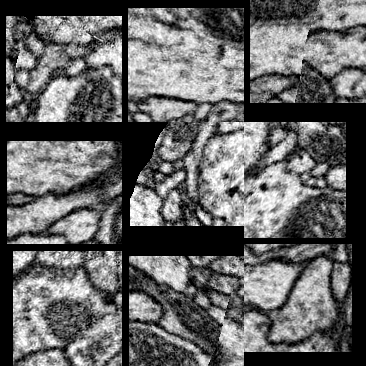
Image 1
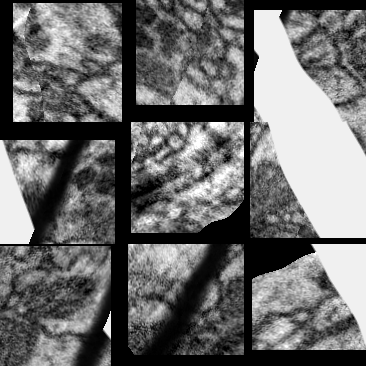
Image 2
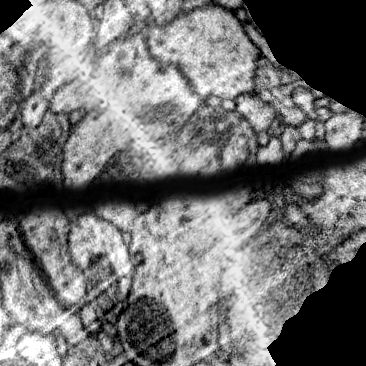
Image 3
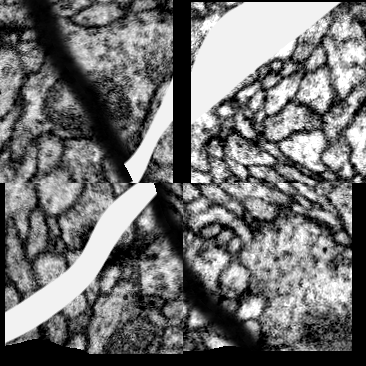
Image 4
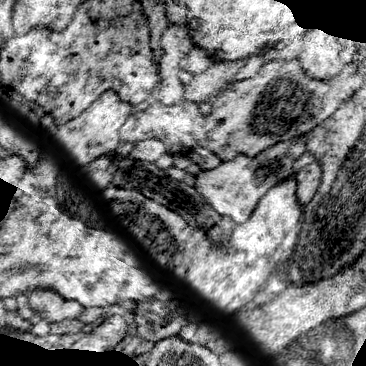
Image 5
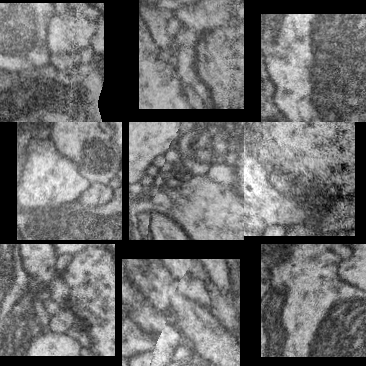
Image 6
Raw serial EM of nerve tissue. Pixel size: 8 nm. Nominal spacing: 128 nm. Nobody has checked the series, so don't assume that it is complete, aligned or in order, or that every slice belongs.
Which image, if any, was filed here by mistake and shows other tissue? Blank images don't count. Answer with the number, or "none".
4

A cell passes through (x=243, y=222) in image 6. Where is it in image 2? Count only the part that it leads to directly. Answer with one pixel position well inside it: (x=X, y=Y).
(x=363, y=123)

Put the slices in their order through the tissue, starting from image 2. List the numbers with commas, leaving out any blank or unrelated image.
2, 3, 6, 5, 1

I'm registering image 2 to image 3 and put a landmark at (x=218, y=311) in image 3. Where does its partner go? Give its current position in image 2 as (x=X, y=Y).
(x=166, y=278)

